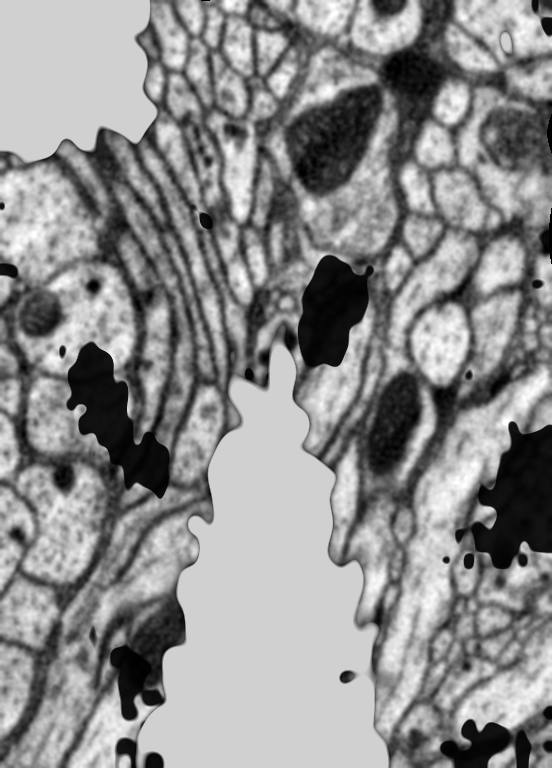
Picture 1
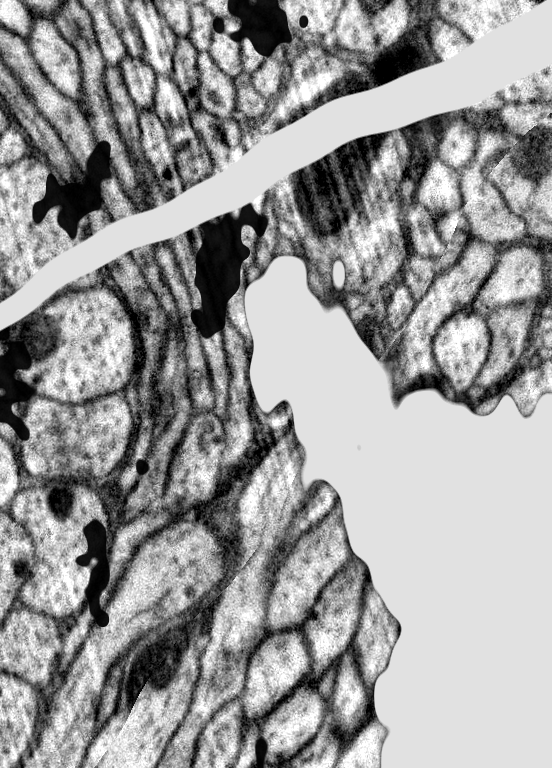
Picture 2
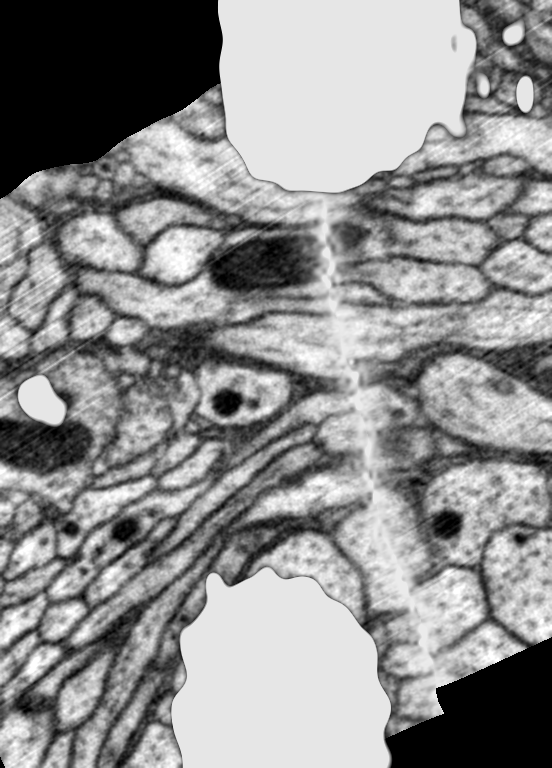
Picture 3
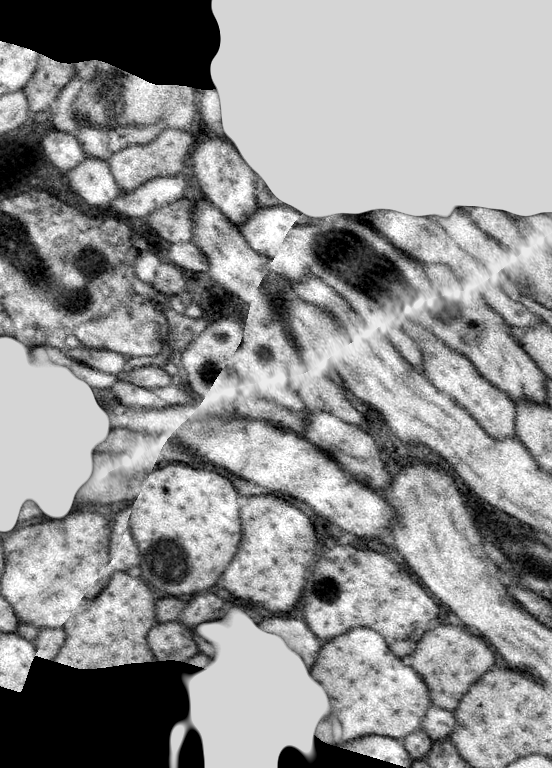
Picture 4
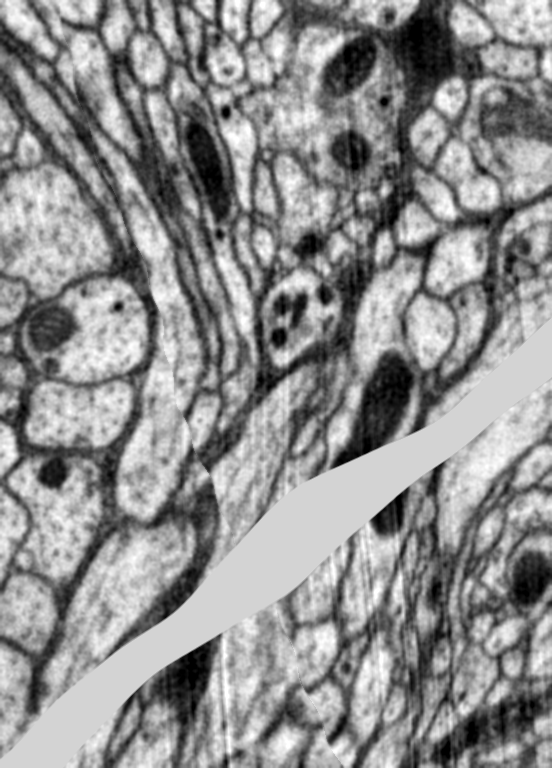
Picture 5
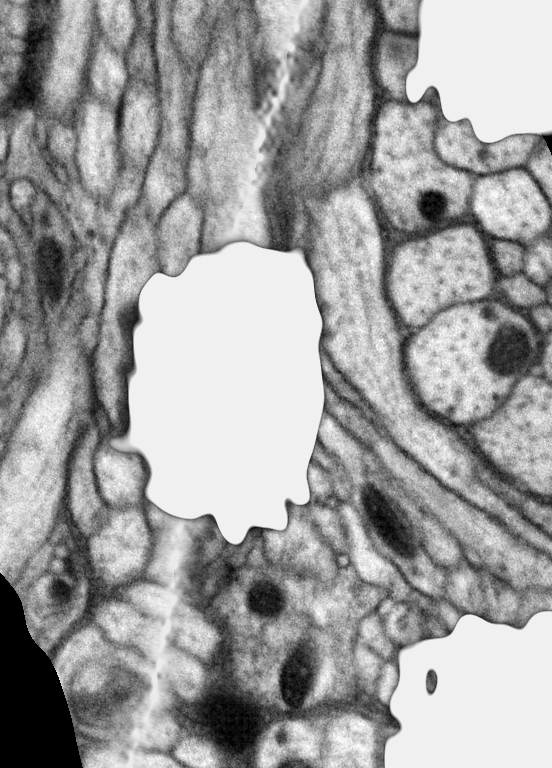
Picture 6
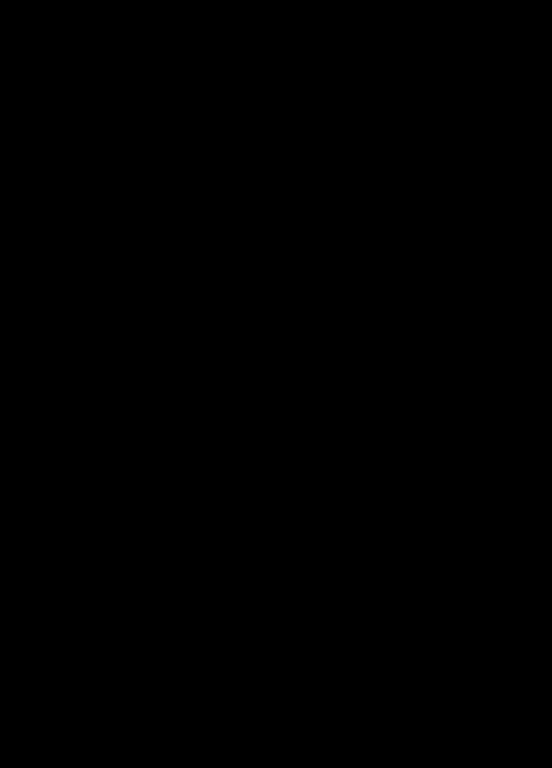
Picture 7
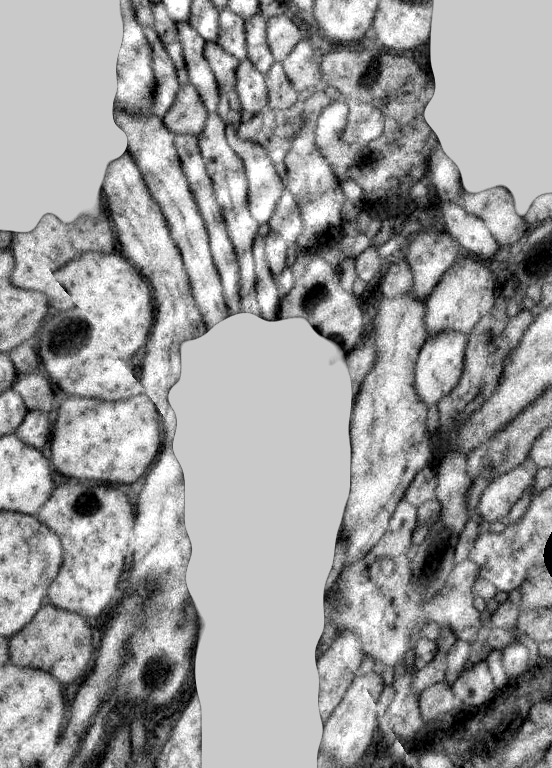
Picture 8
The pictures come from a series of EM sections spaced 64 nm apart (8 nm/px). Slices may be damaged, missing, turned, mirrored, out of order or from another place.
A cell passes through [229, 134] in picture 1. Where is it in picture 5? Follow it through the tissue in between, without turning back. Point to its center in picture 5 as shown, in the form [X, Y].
[238, 133]

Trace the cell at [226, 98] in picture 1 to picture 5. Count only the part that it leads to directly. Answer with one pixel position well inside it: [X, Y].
[224, 62]

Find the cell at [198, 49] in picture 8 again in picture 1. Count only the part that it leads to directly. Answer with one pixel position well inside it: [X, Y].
[172, 37]

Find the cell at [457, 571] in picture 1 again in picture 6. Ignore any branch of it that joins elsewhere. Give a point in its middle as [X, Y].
[11, 340]

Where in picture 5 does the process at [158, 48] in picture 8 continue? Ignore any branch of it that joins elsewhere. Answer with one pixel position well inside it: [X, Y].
[118, 25]

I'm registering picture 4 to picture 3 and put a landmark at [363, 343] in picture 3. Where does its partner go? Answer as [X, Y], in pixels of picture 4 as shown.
[387, 401]

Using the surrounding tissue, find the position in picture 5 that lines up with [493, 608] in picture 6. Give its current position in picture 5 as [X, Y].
[135, 39]

